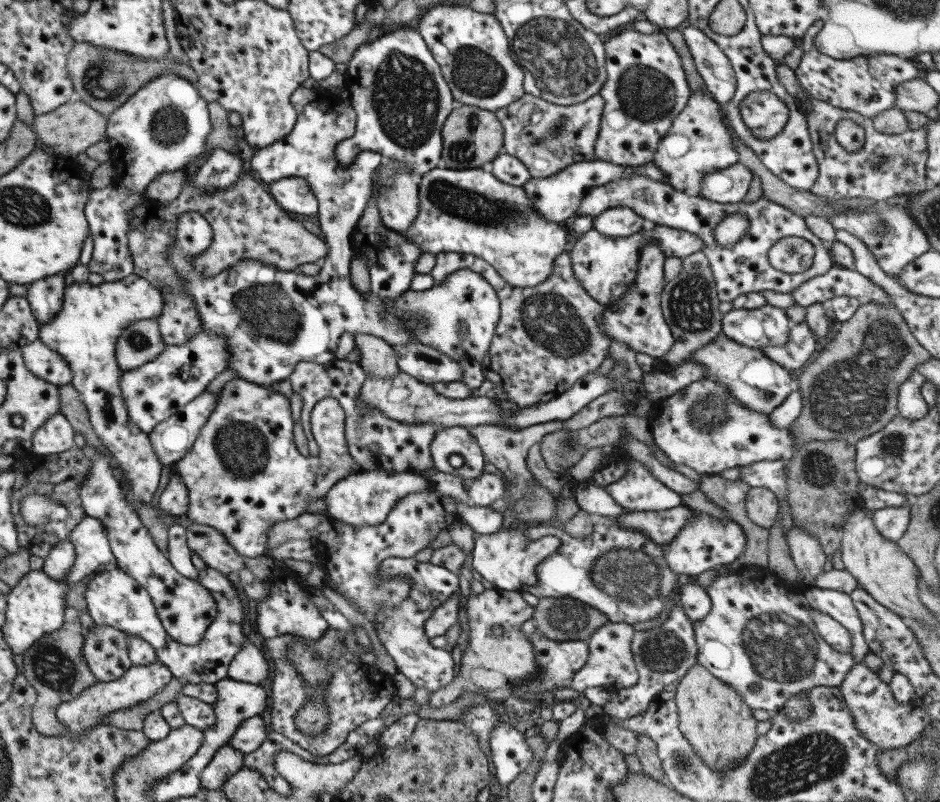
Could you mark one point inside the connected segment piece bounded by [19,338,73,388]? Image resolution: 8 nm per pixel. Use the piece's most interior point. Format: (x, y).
(46, 364)

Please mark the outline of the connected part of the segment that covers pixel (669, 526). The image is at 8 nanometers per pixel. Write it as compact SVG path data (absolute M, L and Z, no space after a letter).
M681 504L669 510L627 512L625 516L615 518L615 520L621 520L621 524L627 528L639 528L655 544L667 546L679 534L679 530L683 530L683 526L689 522L691 516L693 512Z

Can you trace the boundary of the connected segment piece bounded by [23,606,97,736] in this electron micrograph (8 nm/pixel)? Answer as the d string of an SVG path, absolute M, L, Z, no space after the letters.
M63 608L63 624L57 632L43 634L37 642L23 652L23 676L37 690L37 700L31 710L33 728L47 736L59 736L61 724L57 724L57 706L63 700L73 700L83 688L97 682L81 656L81 626L77 624L77 612L73 608Z

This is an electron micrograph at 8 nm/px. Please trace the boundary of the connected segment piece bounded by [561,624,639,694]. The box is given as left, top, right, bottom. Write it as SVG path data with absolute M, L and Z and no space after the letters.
M605 624L599 630L595 630L587 642L589 642L589 658L585 662L583 668L579 668L571 682L561 686L561 688L571 688L579 694L583 694L585 688L593 688L593 686L613 686L617 690L621 688L629 688L633 684L637 684L639 674L635 670L633 664L633 654L631 654L631 642L633 642L633 628L627 624Z

